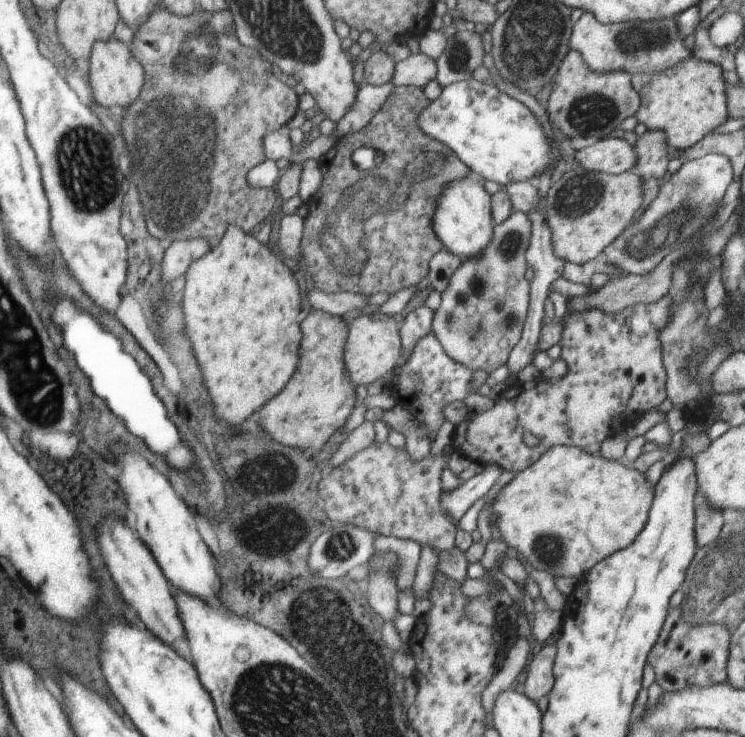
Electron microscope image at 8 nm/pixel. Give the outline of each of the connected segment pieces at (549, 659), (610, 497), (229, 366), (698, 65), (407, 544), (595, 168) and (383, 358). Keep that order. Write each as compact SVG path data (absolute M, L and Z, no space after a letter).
M544 645L540 652L534 655L526 670L526 681L522 688L534 702L538 701L540 696L552 692L552 686L556 684L554 656L556 656L556 646Z
M568 445L555 446L554 450L550 450L549 453L542 454L542 458L538 458L538 462L533 462L527 469L518 471L516 476L511 482L508 482L494 498L494 502L488 506L488 516L496 516L494 520L489 518L489 525L494 526L500 530L501 539L510 547L517 550L525 558L528 558L530 562L535 562L535 567L538 570L548 570L554 578L577 578L580 580L583 578L594 565L598 562L604 561L606 557L612 556L614 553L618 553L621 550L626 550L637 537L640 536L642 530L649 522L649 510L653 506L654 496L656 496L656 487L646 478L645 474L642 474L639 470L633 466L628 465L626 462L614 461L606 458L602 458L600 454L590 454L589 451L582 450L580 447L573 447Z
M230 226L220 246L213 247L204 258L192 264L183 296L186 334L194 342L196 356L202 362L204 382L215 405L215 416L234 426L252 417L288 384L298 364L298 346L302 340L298 324L300 292L290 274L292 264L284 264L268 244L262 246L242 229Z
M690 58L662 73L634 74L633 86L641 95L641 109L634 115L648 131L661 131L667 146L682 151L697 145L728 117L728 85L723 68Z
M380 535L374 542L374 551L377 554L383 551L395 552L399 557L396 577L397 590L405 590L412 587L421 552L421 546L418 542L402 540L402 538L394 538L394 536Z
M607 137L575 153L576 164L594 173L620 175L636 165L634 148L623 139Z
M377 311L374 314L360 314L350 323L349 341L345 346L345 364L358 385L368 387L378 378L385 378L397 367L400 354L402 344L394 317Z

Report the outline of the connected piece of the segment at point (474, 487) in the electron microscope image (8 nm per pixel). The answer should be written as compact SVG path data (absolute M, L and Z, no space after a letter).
M488 464L483 467L480 474L467 481L460 481L454 490L444 492L440 497L443 513L448 514L452 520L460 520L468 509L486 493L501 475L502 468L496 464Z

